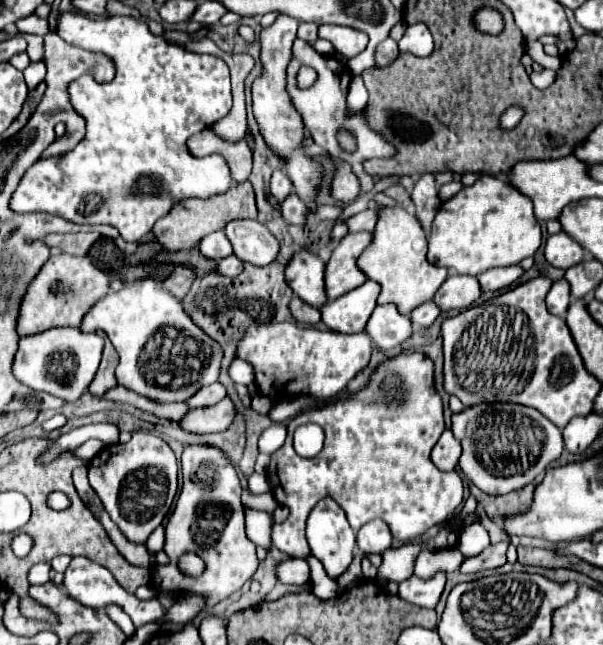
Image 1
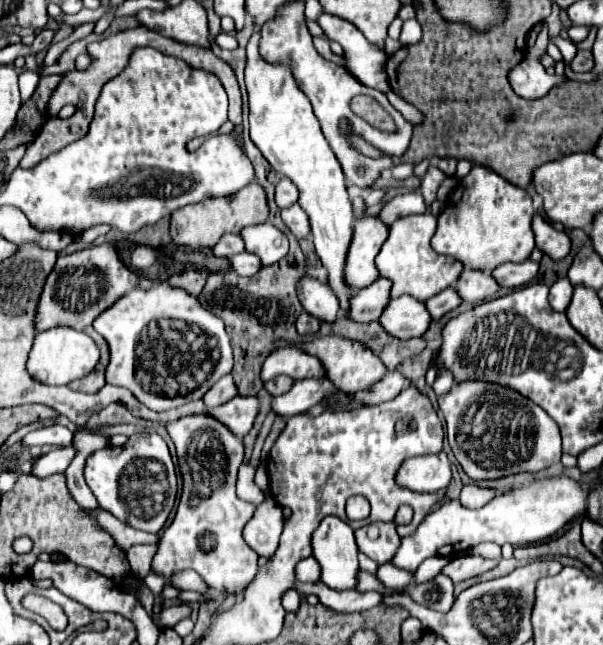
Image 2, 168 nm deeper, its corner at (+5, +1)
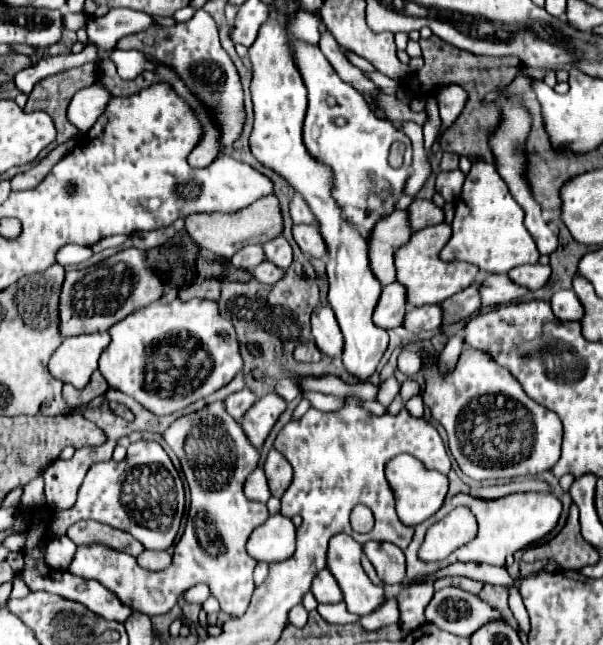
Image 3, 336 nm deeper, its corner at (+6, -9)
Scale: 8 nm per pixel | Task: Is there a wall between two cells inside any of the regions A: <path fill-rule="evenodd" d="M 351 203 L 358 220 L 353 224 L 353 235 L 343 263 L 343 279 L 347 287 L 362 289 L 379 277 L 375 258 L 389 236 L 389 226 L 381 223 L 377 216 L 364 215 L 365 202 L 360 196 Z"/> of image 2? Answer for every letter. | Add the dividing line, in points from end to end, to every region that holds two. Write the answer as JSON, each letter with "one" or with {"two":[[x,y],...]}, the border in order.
{"A":"one"}

